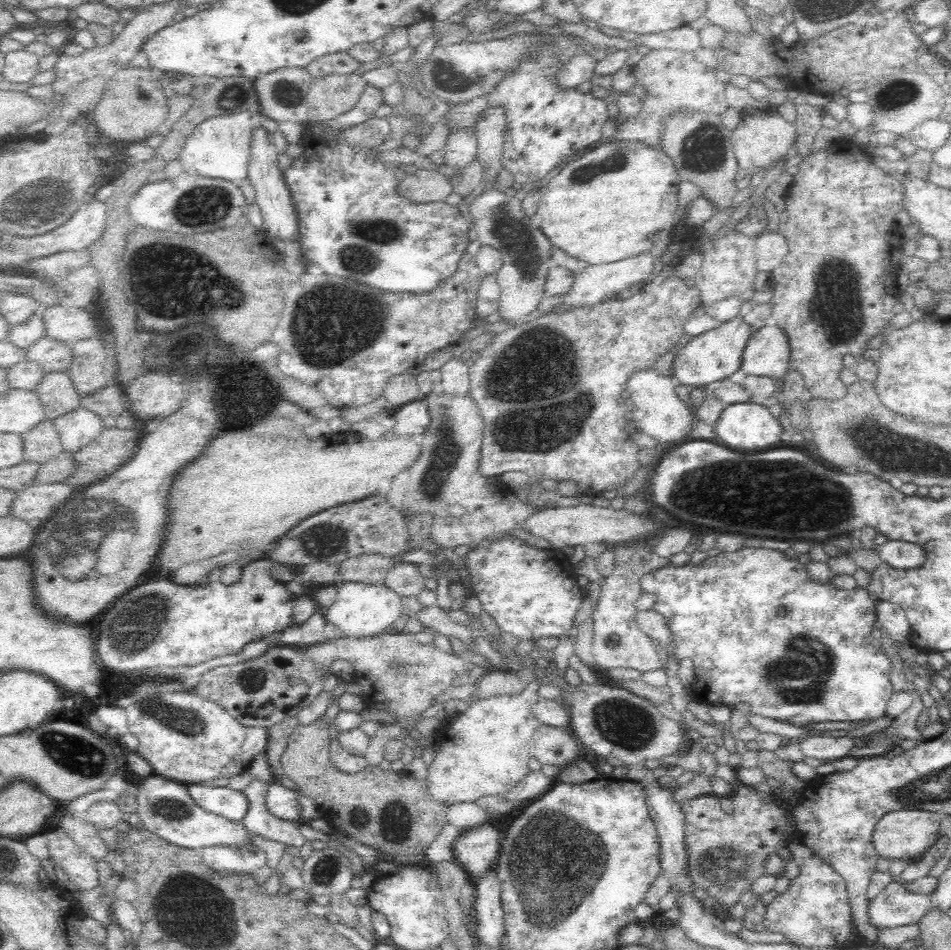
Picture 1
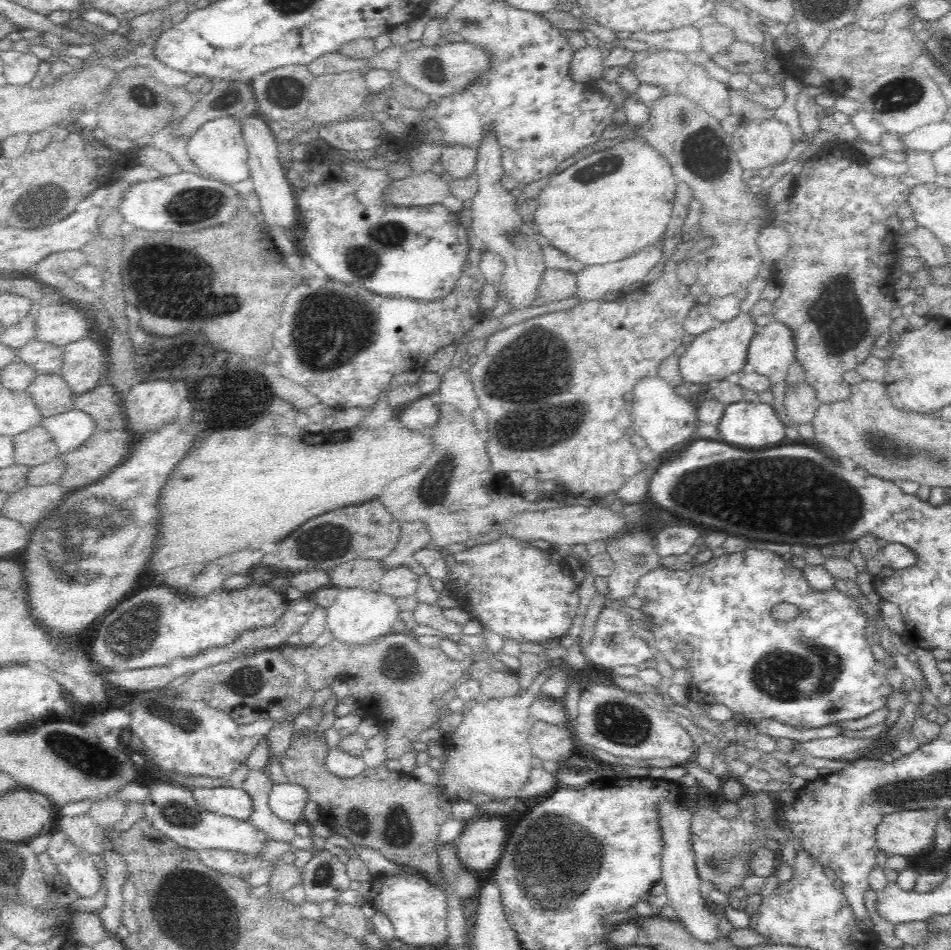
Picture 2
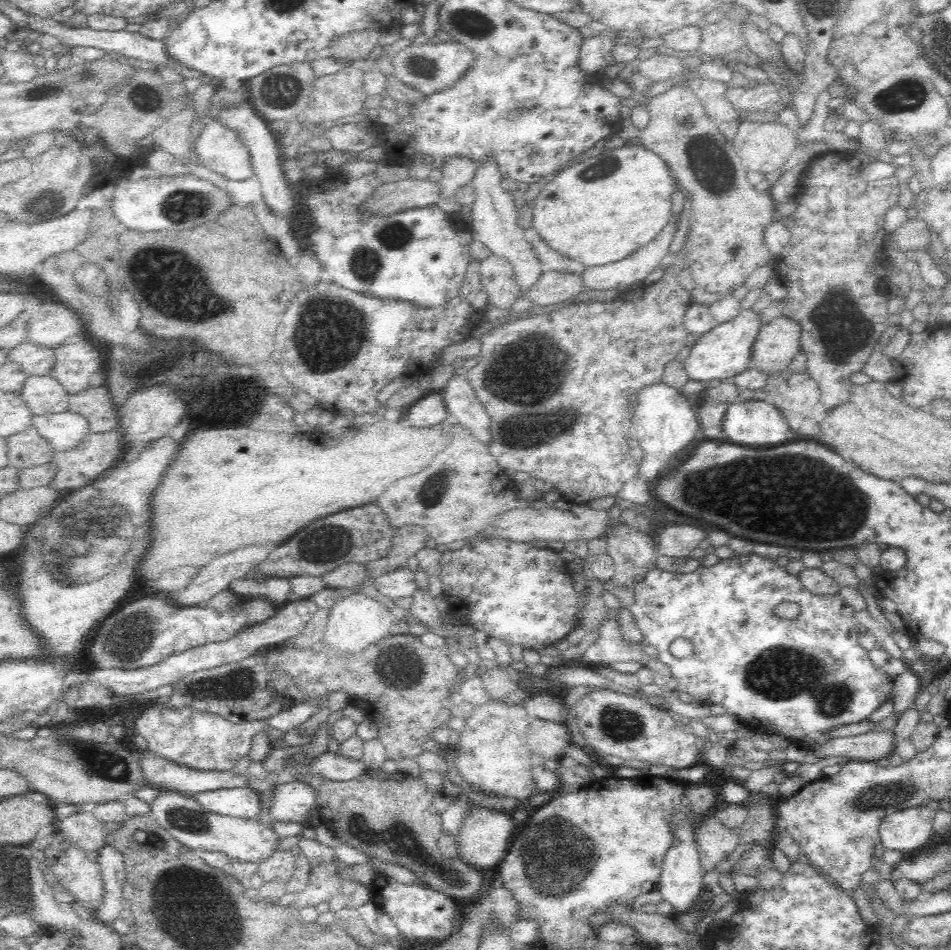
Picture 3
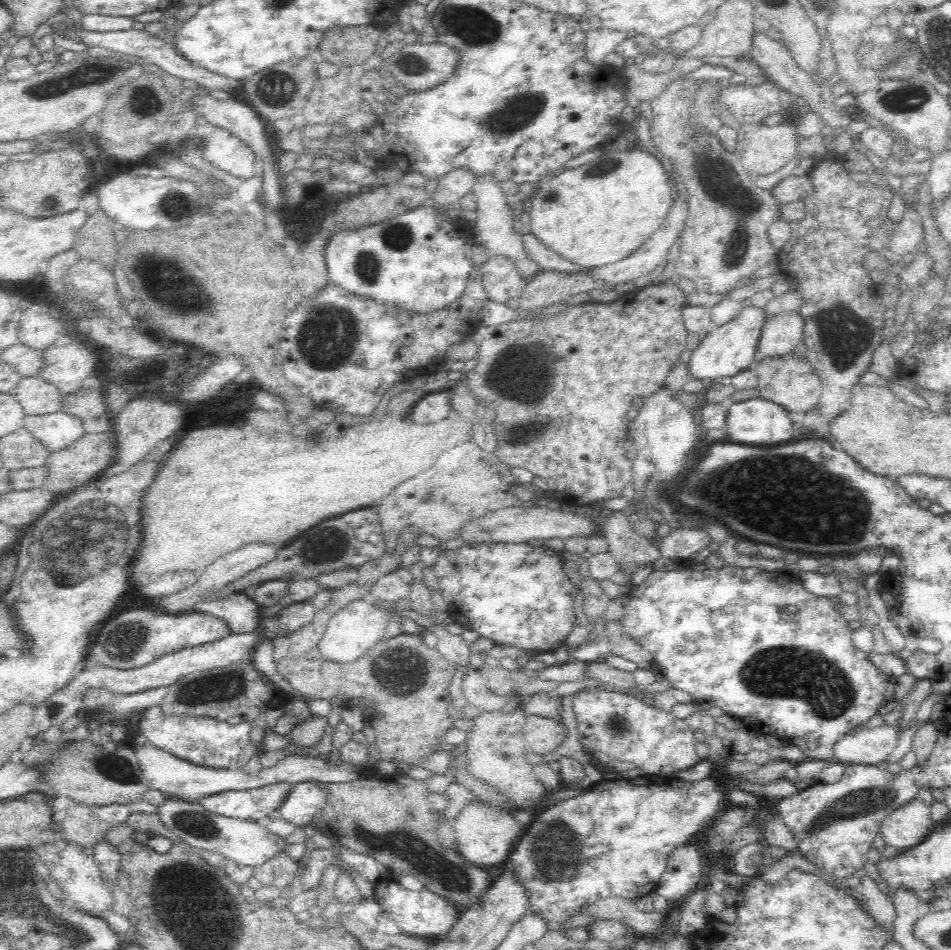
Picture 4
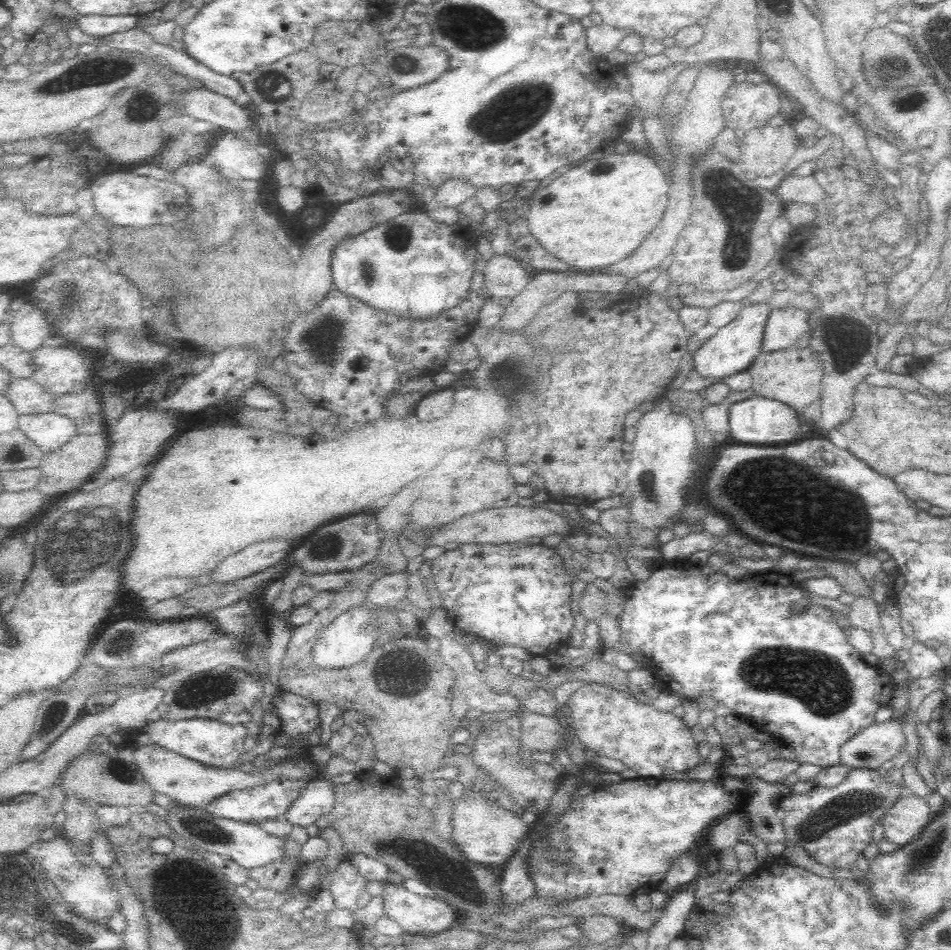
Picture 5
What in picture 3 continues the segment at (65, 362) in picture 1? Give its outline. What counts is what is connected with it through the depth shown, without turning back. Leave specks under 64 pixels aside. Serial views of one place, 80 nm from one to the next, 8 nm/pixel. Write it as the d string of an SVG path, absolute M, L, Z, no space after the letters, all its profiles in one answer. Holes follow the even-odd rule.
M27 341L18 344L7 352L10 362L22 366L26 376L43 377L48 375L54 362L54 350L52 348L35 346Z

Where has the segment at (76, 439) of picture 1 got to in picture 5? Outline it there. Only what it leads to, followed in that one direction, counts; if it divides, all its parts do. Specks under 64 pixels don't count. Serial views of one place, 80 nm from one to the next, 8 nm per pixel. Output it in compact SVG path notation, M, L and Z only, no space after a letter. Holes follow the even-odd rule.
M28 414L18 418L18 428L44 452L58 450L74 434L76 426L72 420L60 414Z

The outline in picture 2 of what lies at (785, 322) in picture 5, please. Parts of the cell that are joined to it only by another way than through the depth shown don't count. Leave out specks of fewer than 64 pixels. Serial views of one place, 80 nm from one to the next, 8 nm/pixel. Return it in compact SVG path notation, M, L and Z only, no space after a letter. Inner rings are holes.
M773 320L768 326L757 327L756 335L752 339L752 344L748 350L748 358L744 372L756 372L769 378L772 390L774 392L775 400L771 403L773 408L776 408L777 415L783 421L785 428L788 428L788 419L784 412L782 412L782 400L785 396L785 378L790 367L796 362L796 343L794 343L794 333L790 327L782 324L780 321Z

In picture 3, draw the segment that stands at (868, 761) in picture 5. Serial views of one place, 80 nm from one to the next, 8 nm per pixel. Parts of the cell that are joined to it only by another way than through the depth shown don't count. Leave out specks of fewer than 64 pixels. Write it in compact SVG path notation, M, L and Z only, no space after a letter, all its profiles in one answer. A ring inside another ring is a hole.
M892 728L872 730L866 733L835 737L812 753L818 758L846 758L852 761L885 763L895 750L895 734Z

